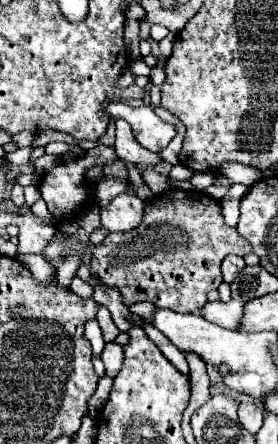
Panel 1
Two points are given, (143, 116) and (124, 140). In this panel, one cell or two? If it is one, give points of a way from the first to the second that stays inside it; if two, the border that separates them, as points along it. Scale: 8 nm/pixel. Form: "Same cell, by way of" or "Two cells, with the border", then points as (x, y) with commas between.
Two cells, with the border (117, 118), (124, 118), (129, 122), (137, 142), (143, 148), (159, 153)

